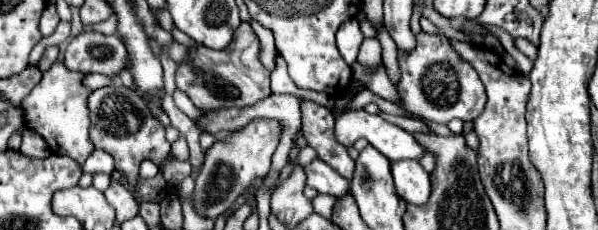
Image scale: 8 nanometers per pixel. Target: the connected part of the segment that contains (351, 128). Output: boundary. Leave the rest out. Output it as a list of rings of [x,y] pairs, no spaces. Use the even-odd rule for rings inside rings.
[[[351,109],[351,111],[345,111],[337,117],[337,123],[335,123],[335,137],[341,145],[345,147],[351,147],[357,139],[367,139],[377,151],[381,151],[389,161],[399,161],[399,159],[421,159],[425,155],[425,149],[413,139],[411,133],[407,133],[405,129],[393,125],[393,123],[387,123],[385,119],[381,119],[379,115],[371,115],[367,113],[365,109]]]

